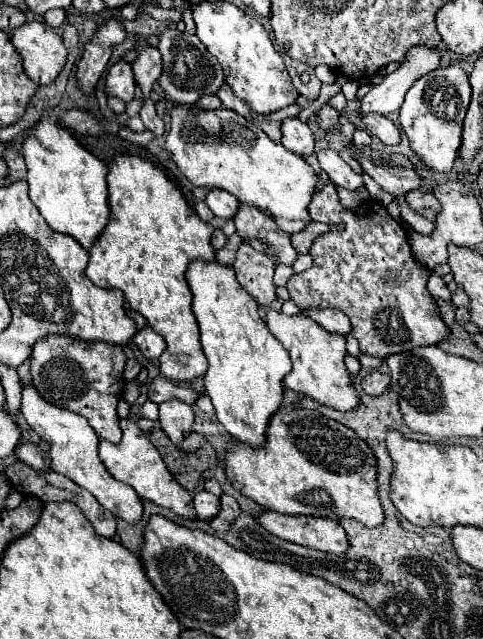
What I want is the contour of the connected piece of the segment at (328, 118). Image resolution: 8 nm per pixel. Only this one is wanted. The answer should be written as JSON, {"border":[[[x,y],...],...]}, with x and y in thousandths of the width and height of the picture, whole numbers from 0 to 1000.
{"border":[[[675,163],[654,175],[658,178],[658,185],[663,185],[663,194],[671,197],[671,200],[679,200],[679,203],[692,203],[696,197],[700,197],[700,185],[704,185],[704,178],[700,175],[692,175],[692,172],[683,172]]]}

